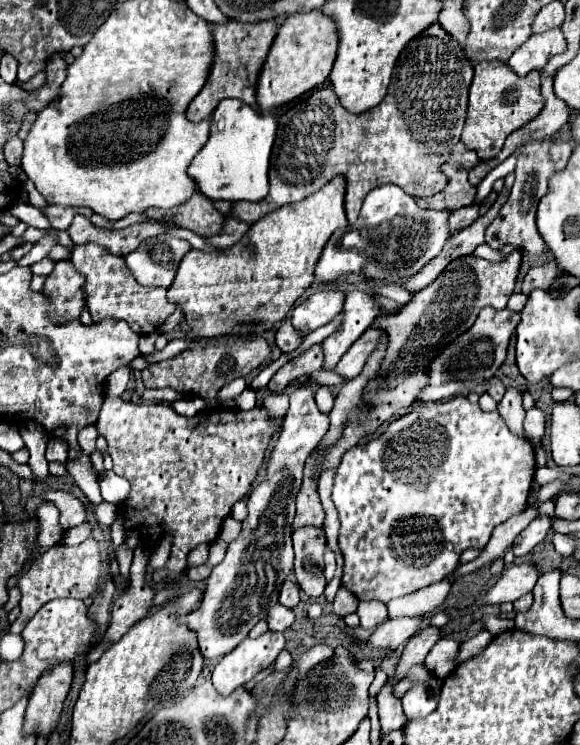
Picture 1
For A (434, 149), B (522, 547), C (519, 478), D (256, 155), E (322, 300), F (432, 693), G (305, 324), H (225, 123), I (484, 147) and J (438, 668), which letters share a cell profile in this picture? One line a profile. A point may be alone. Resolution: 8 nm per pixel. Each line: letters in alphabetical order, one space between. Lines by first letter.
A
B
C
D H
E G
F
I
J

